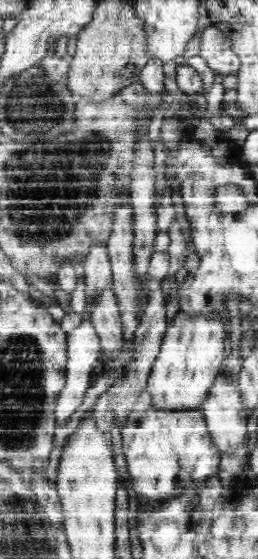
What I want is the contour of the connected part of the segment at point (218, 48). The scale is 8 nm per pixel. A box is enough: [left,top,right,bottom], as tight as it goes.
[199,27,241,75]

